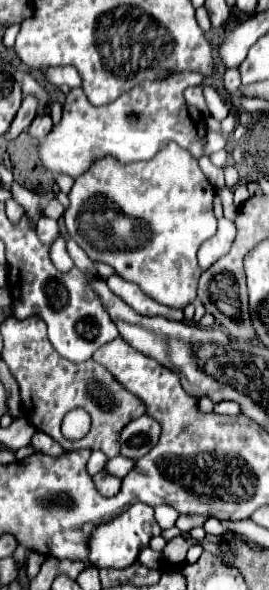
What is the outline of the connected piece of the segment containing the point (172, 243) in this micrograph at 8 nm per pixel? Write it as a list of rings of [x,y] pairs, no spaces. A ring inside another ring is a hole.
[[[169,143],[151,161],[121,165],[115,159],[97,161],[89,171],[75,179],[69,193],[69,209],[65,211],[65,225],[69,237],[91,257],[111,265],[123,279],[137,283],[151,299],[173,309],[185,309],[197,299],[197,281],[201,267],[197,263],[197,251],[205,239],[217,231],[217,219],[213,215],[215,189],[197,165],[197,159],[189,151],[175,143]],[[91,199],[107,199],[113,207],[143,223],[149,239],[139,249],[131,251],[99,251],[95,243],[87,241],[77,227],[77,217]]]

